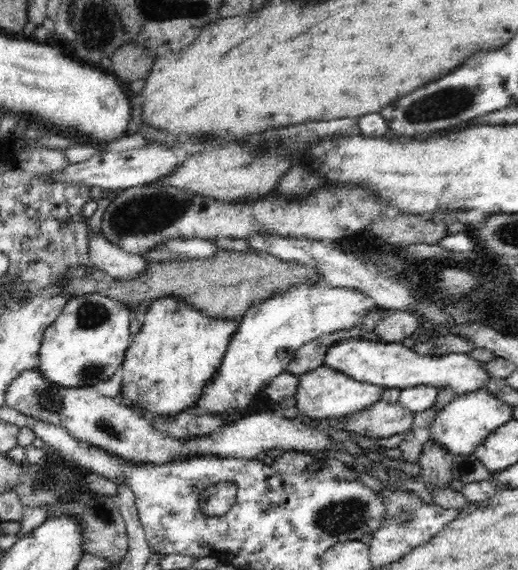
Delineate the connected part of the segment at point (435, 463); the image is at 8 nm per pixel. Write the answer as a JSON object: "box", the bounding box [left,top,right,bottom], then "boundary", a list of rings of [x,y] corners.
{"box":[417,440,454,492],"boundary":[[[427,440],[422,447],[418,458],[421,473],[417,478],[424,483],[423,488],[429,492],[433,488],[449,488],[453,478],[451,469],[454,456],[441,443],[435,441]]]}

